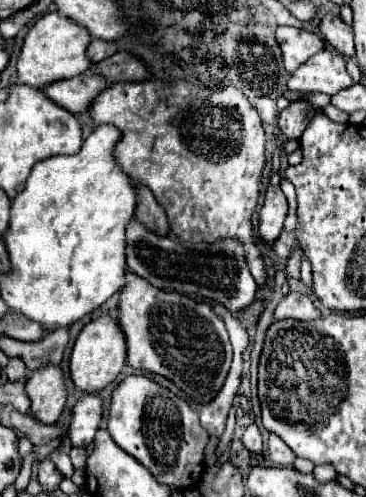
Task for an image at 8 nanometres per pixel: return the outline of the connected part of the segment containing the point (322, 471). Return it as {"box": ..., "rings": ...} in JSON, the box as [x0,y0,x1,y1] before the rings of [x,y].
{"box":[314,465,338,481],"rings":[[[316,465],[314,467],[314,475],[318,481],[330,481],[336,479],[338,475],[334,473],[334,465]]]}

